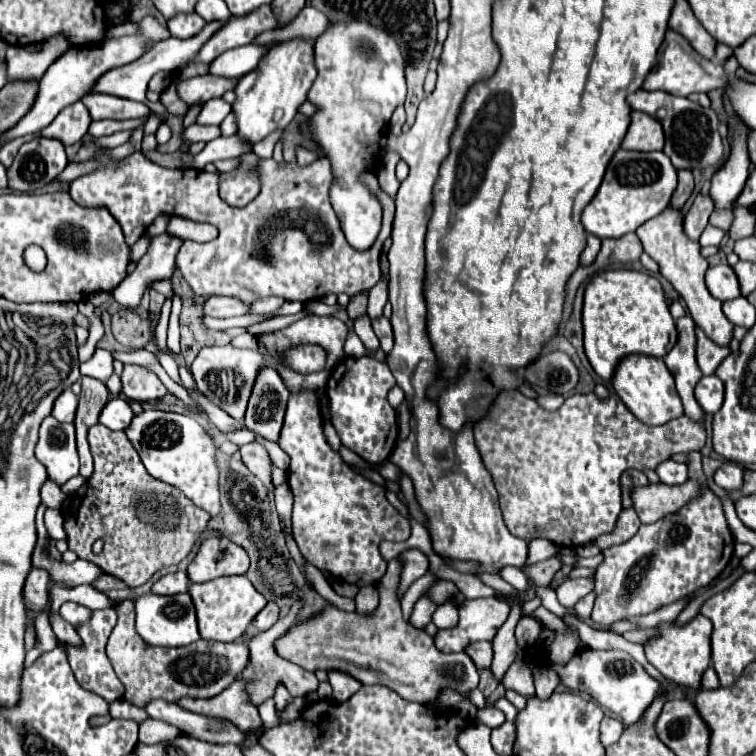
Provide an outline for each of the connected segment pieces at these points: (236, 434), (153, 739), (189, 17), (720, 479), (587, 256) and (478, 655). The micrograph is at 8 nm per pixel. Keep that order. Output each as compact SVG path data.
M244 428L242 430L226 433L226 439L228 439L228 441L232 441L232 443L238 446L242 446L254 441L255 434L254 432Z
M146 719L140 725L140 743L154 745L154 743L172 741L176 737L188 737L188 733L184 733L180 727L160 721L160 719Z
M178 13L172 19L168 19L168 29L172 37L178 37L178 39L188 39L196 35L204 25L206 21L198 13Z
M724 463L716 473L714 473L714 483L726 491L736 489L742 485L742 467L734 465L734 463Z
M588 235L588 245L586 245L584 253L582 253L580 265L590 265L596 259L598 251L600 251L600 239L596 235Z
M474 641L464 649L464 653L468 653L468 657L474 661L478 669L490 667L492 663L492 645L488 641Z

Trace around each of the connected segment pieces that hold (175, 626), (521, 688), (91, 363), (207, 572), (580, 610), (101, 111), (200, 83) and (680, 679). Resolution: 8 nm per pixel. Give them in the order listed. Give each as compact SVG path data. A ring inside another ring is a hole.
M146 593L134 599L134 611L136 611L136 633L148 645L184 647L200 639L200 633L196 627L196 609L192 607L192 599L188 593L168 595L168 597Z
M514 661L510 665L510 669L506 671L502 685L506 689L512 689L520 695L524 695L526 699L530 699L534 695L534 677L530 673L530 669L524 665L524 661Z
M96 349L96 353L80 365L80 375L94 377L98 381L106 381L114 373L112 369L112 355L106 349Z
M208 537L200 543L186 573L192 583L204 583L222 575L244 575L246 569L248 555L240 545L224 537Z
M588 593L586 597L582 597L582 599L574 605L574 609L576 609L576 613L578 613L580 617L590 617L592 607L594 607L594 593Z
M90 93L82 99L86 109L90 111L90 117L94 121L98 119L136 119L136 117L148 117L152 111L146 103L130 101L130 99L116 99L114 95L104 93Z
M202 75L202 77L192 77L180 83L178 91L180 97L186 99L188 105L196 103L206 103L214 97L222 97L226 91L236 87L236 79L226 79L226 77L216 77L216 75Z
M696 615L684 627L676 627L674 623L662 623L662 625L658 625L658 631L660 631L660 637L652 639L646 645L646 659L648 659L648 663L654 665L672 683L686 685L690 689L700 689L702 673L710 665L712 623L704 615Z

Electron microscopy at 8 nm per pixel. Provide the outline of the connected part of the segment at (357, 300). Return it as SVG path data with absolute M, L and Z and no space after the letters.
M366 293L364 295L356 295L350 303L348 303L348 307L346 307L346 313L348 313L348 317L352 319L352 321L356 321L358 317L362 317L362 315L366 315Z

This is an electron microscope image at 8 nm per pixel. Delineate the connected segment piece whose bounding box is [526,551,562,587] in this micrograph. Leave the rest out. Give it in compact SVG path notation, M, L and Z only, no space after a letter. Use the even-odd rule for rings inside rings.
M558 551L556 555L552 555L552 557L546 559L546 561L540 561L540 563L536 563L536 565L526 567L526 575L530 575L532 581L534 581L538 587L548 587L550 581L554 579L554 575L562 569L560 555L562 555L562 551Z

